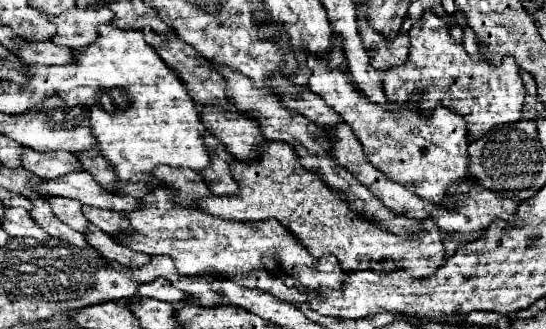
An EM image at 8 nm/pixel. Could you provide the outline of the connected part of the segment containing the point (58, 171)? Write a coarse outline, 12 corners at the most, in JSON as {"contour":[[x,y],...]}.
{"contour":[[24,147],[20,163],[42,179],[82,171],[68,151],[40,153]]}

